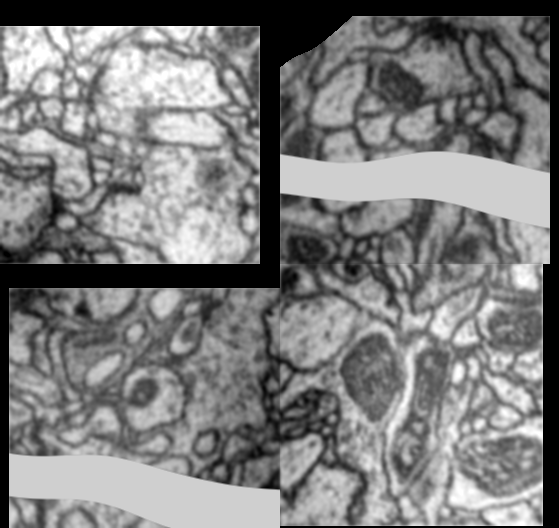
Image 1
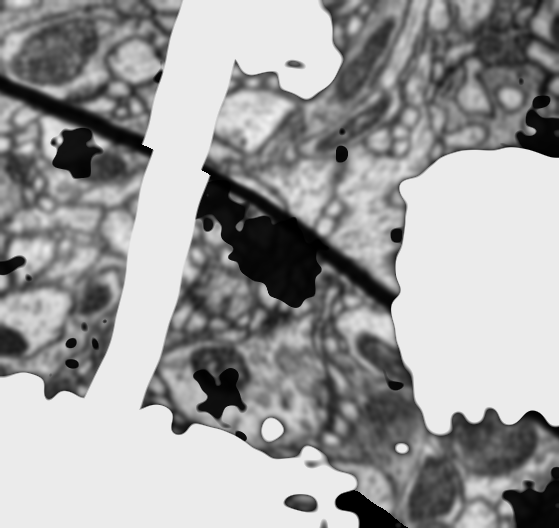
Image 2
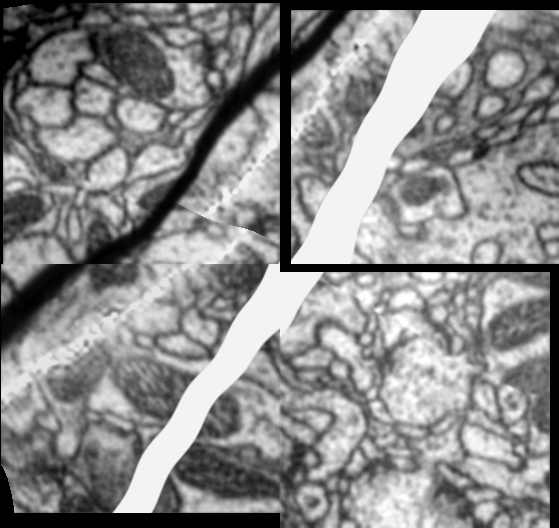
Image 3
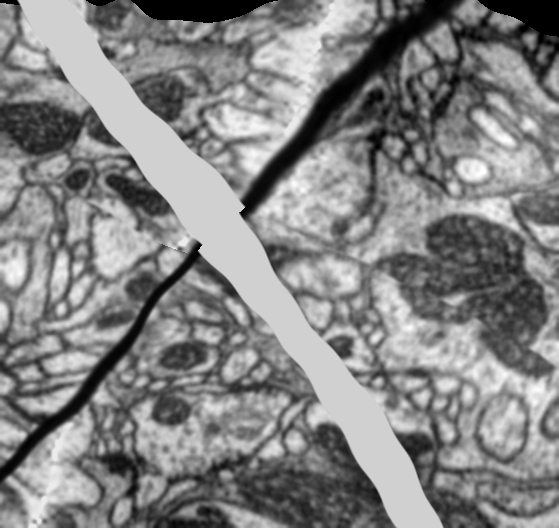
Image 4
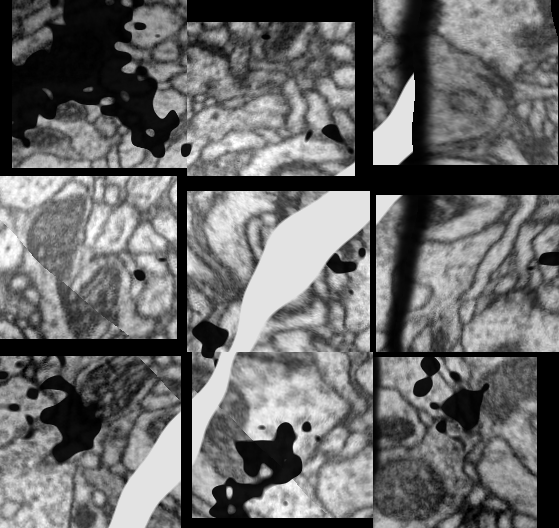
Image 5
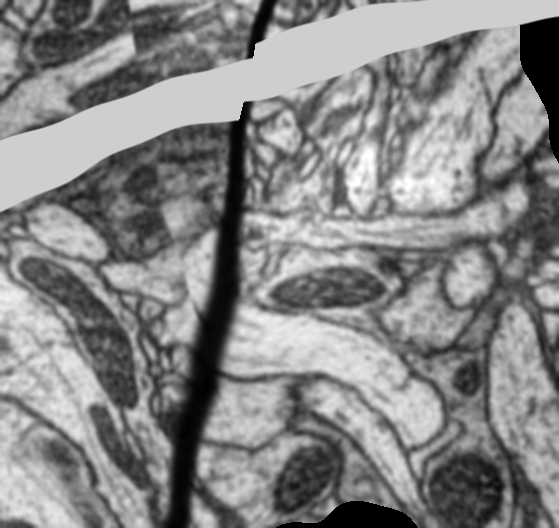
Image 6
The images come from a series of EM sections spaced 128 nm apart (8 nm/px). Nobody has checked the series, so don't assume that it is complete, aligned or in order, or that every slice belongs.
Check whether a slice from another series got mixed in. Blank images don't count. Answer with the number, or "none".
6

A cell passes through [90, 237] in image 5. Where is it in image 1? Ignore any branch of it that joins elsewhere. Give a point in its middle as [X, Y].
[411, 322]

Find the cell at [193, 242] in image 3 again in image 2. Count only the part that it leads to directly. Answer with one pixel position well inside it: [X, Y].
[80, 259]

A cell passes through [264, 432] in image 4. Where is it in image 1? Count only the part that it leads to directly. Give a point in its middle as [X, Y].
[492, 467]

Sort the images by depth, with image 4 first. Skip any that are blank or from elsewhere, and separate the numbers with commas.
4, 2, 5, 1, 3

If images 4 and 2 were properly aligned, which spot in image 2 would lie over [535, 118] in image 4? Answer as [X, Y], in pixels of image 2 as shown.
[528, 68]

